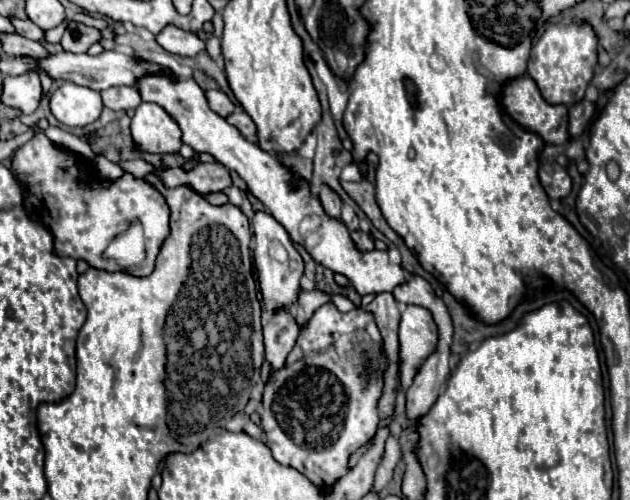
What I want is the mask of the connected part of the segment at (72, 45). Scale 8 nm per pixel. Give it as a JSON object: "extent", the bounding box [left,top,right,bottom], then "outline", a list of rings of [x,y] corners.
{"extent":[62,24,100,52],"outline":[[[70,24],[62,36],[62,48],[68,52],[86,52],[90,44],[100,40],[100,30],[88,28],[84,24]]]}

